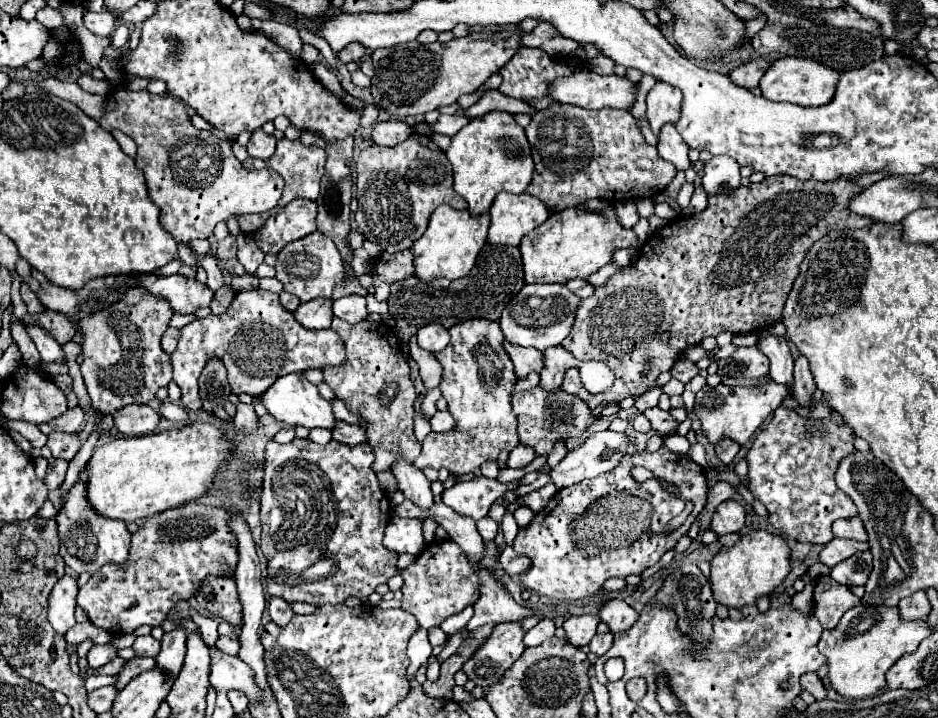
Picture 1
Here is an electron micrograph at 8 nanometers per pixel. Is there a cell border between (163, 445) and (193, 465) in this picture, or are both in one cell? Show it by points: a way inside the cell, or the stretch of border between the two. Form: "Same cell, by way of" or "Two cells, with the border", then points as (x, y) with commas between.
Same cell, by way of (184, 469)

